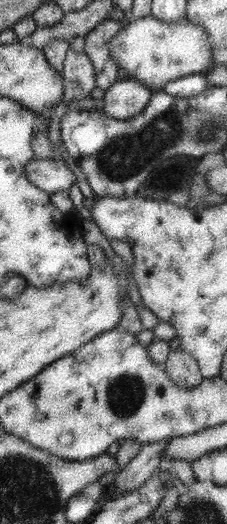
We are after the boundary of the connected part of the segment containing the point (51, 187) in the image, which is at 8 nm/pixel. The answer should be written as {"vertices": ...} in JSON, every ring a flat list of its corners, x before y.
{"vertices":[[32,158,26,165,25,176,49,195,77,183,76,176,62,160]]}

